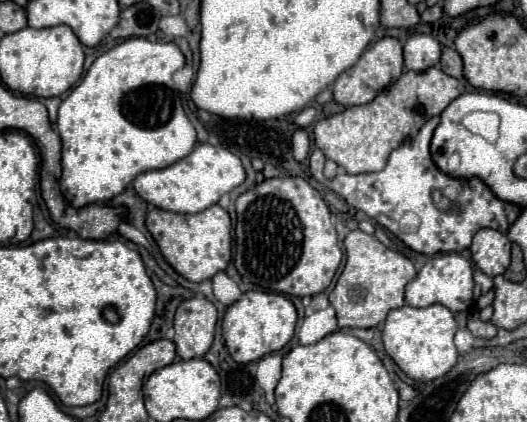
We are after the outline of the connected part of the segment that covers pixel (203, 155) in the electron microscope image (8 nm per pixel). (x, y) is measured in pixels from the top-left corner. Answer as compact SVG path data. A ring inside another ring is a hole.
M198 144L186 158L180 162L162 168L162 170L150 170L134 180L134 188L142 200L148 204L168 210L168 212L178 212L178 214L196 214L202 212L218 200L228 194L232 188L240 186L246 178L246 172L242 168L242 162L236 154L232 154L226 148L216 148L210 144Z

